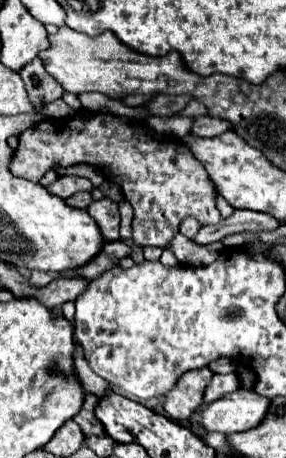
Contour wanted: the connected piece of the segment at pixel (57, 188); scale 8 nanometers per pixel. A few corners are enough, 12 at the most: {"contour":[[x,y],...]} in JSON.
{"contour":[[58,176],[46,186],[54,196],[68,198],[90,190],[92,184],[80,176]]}

